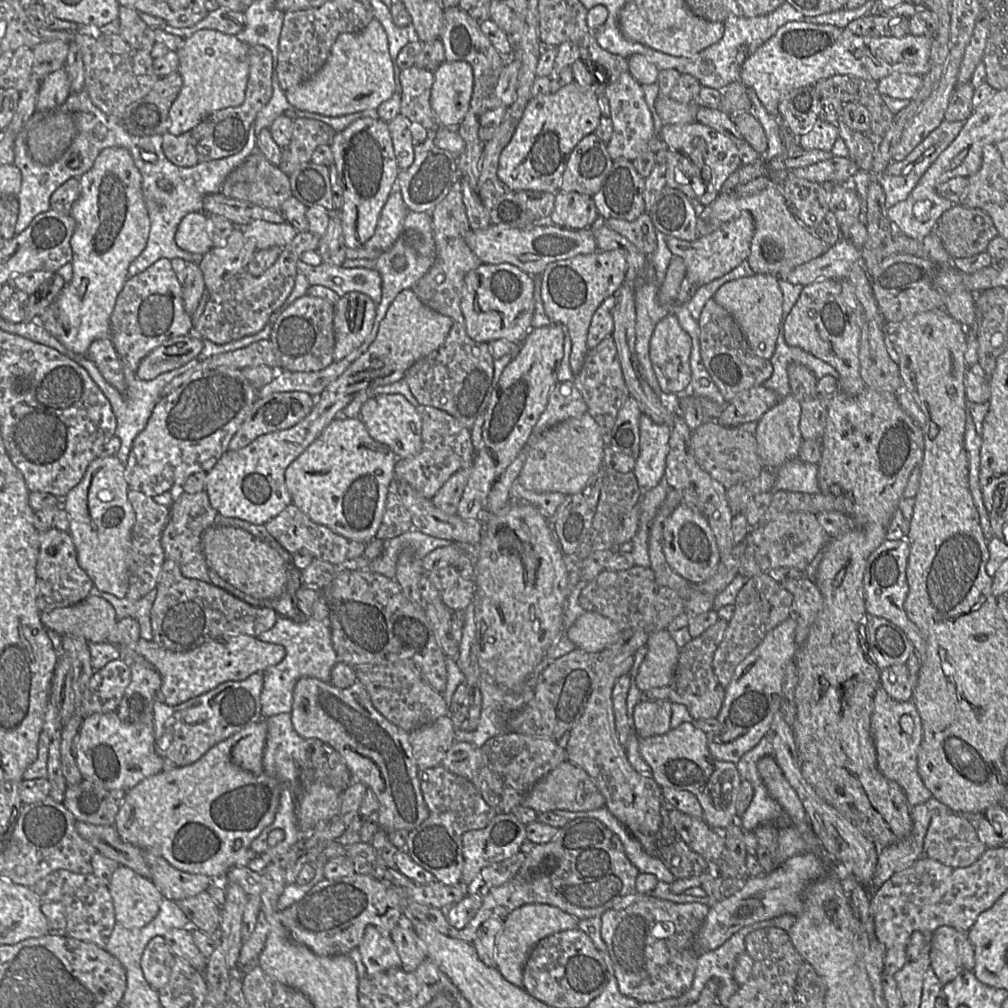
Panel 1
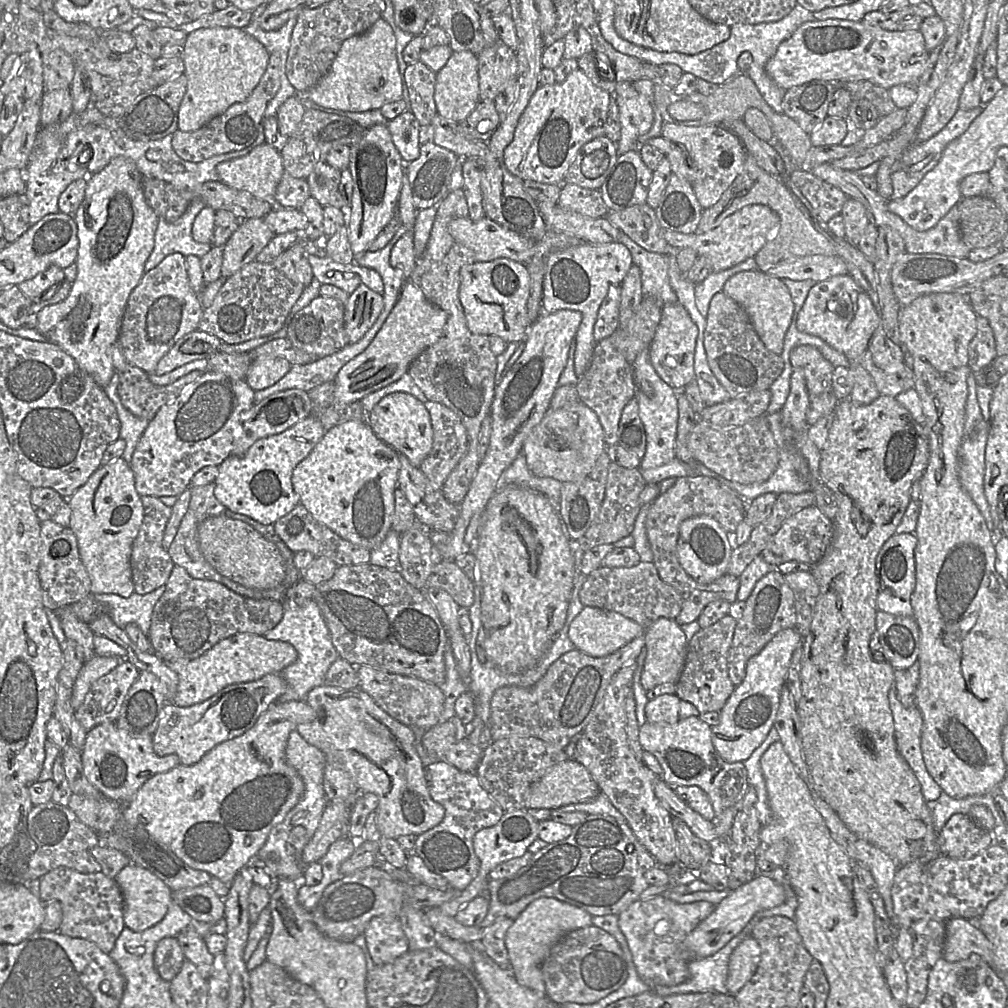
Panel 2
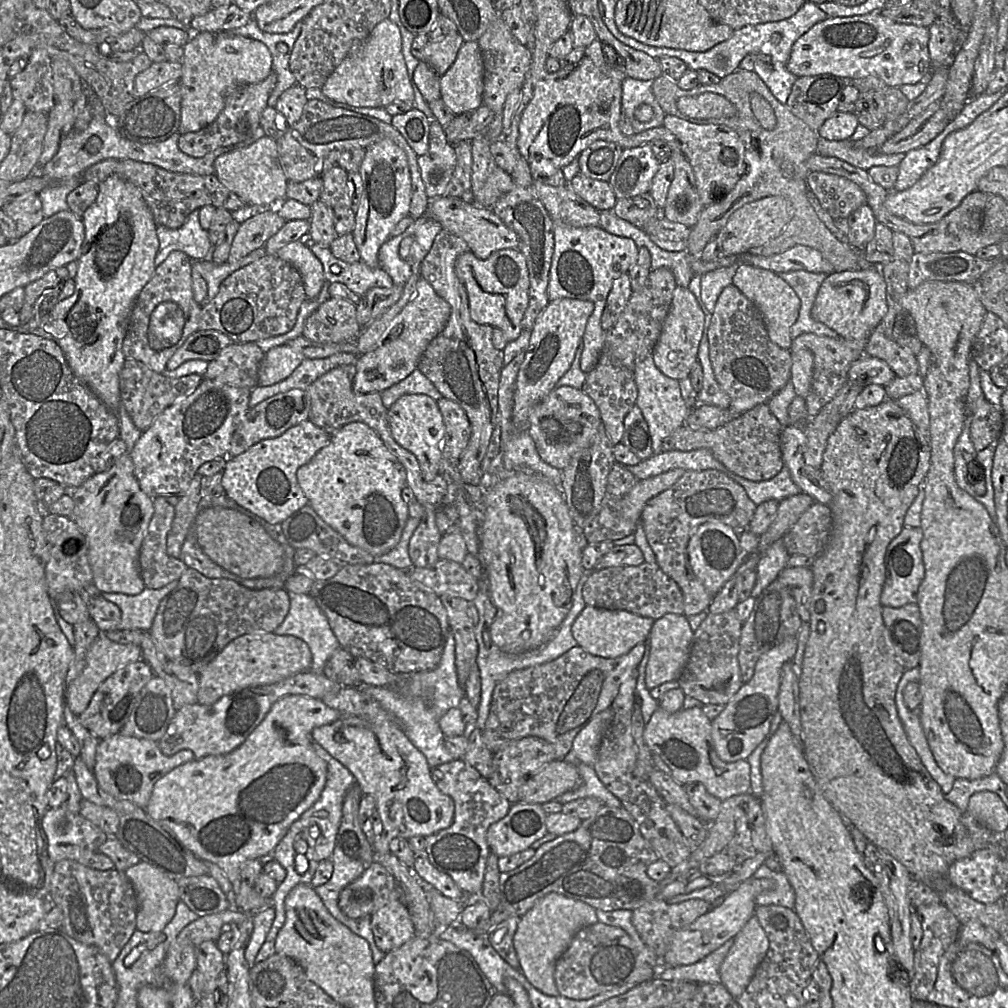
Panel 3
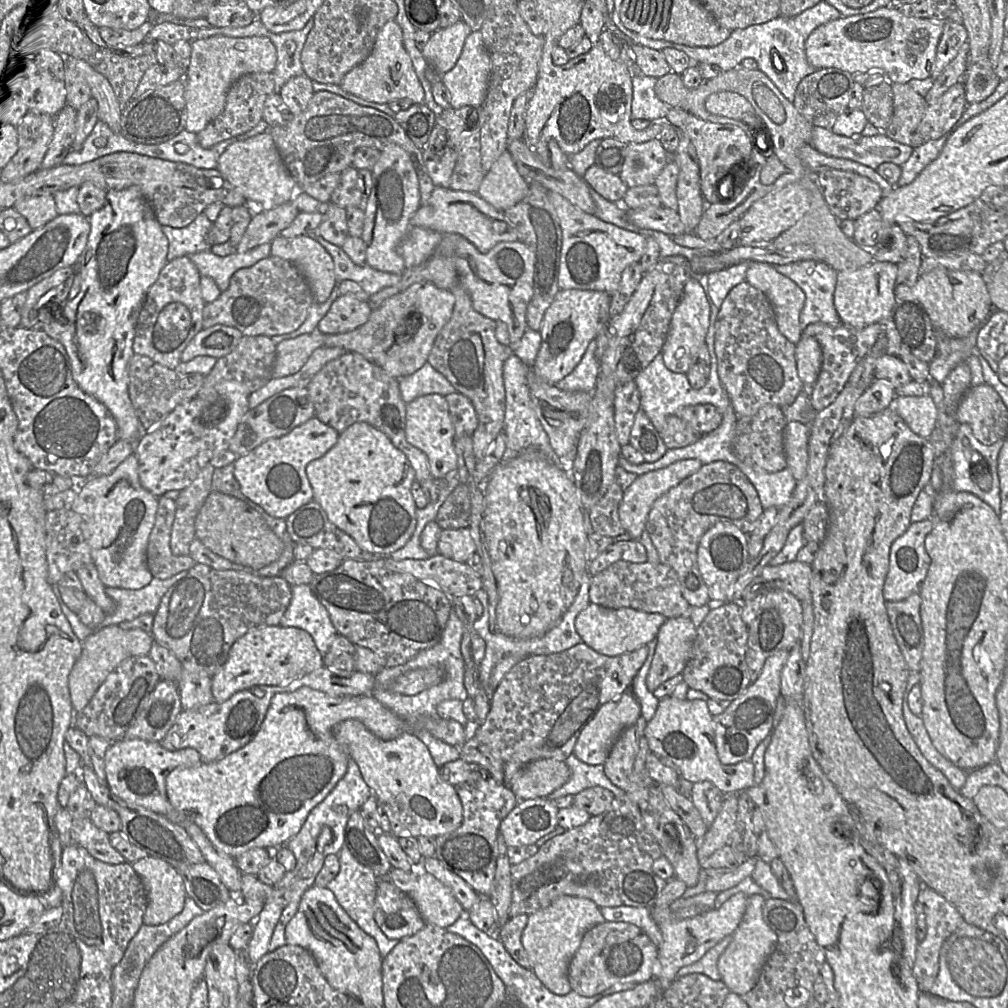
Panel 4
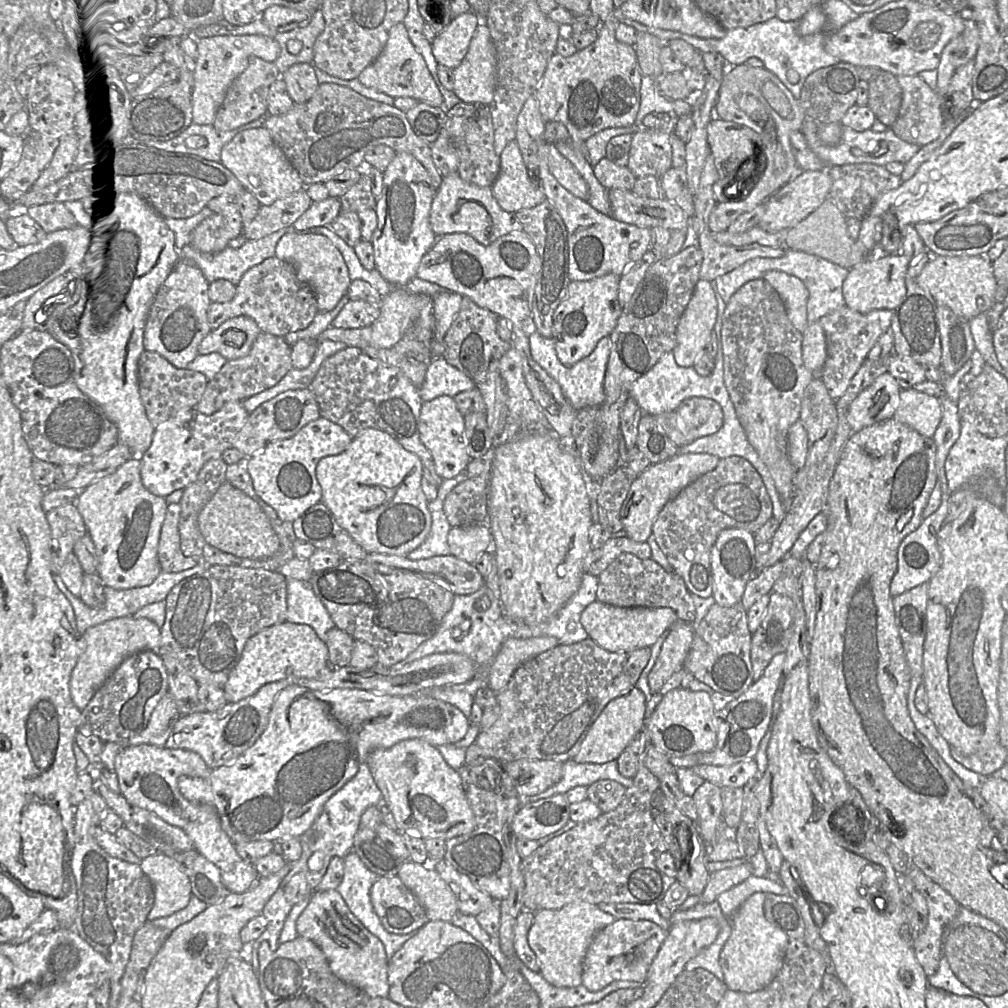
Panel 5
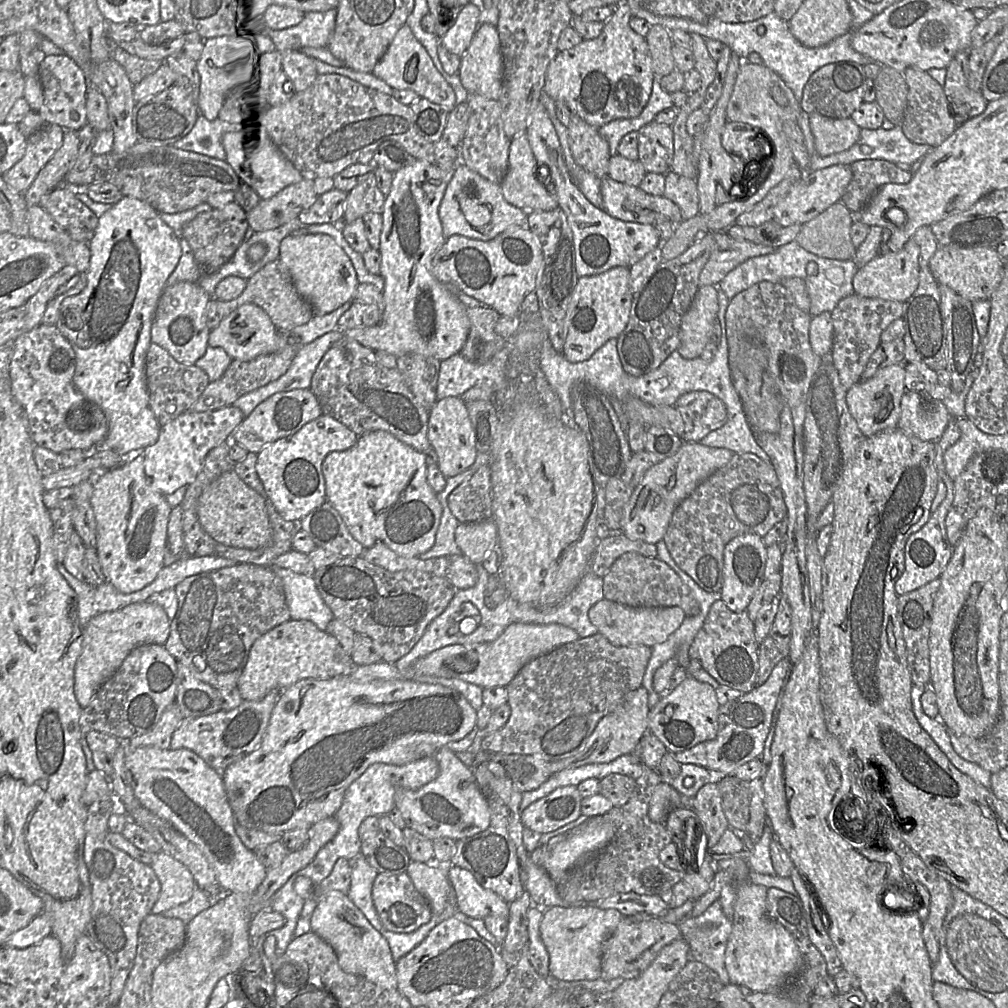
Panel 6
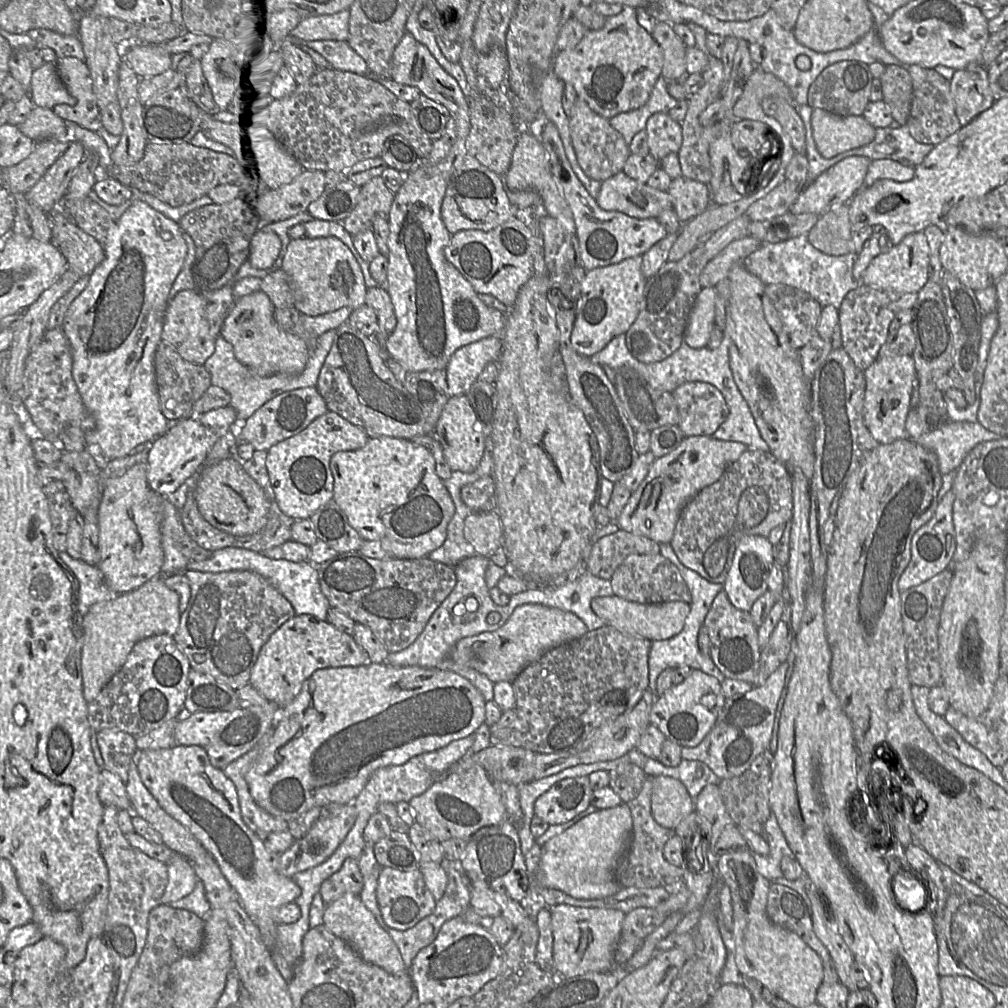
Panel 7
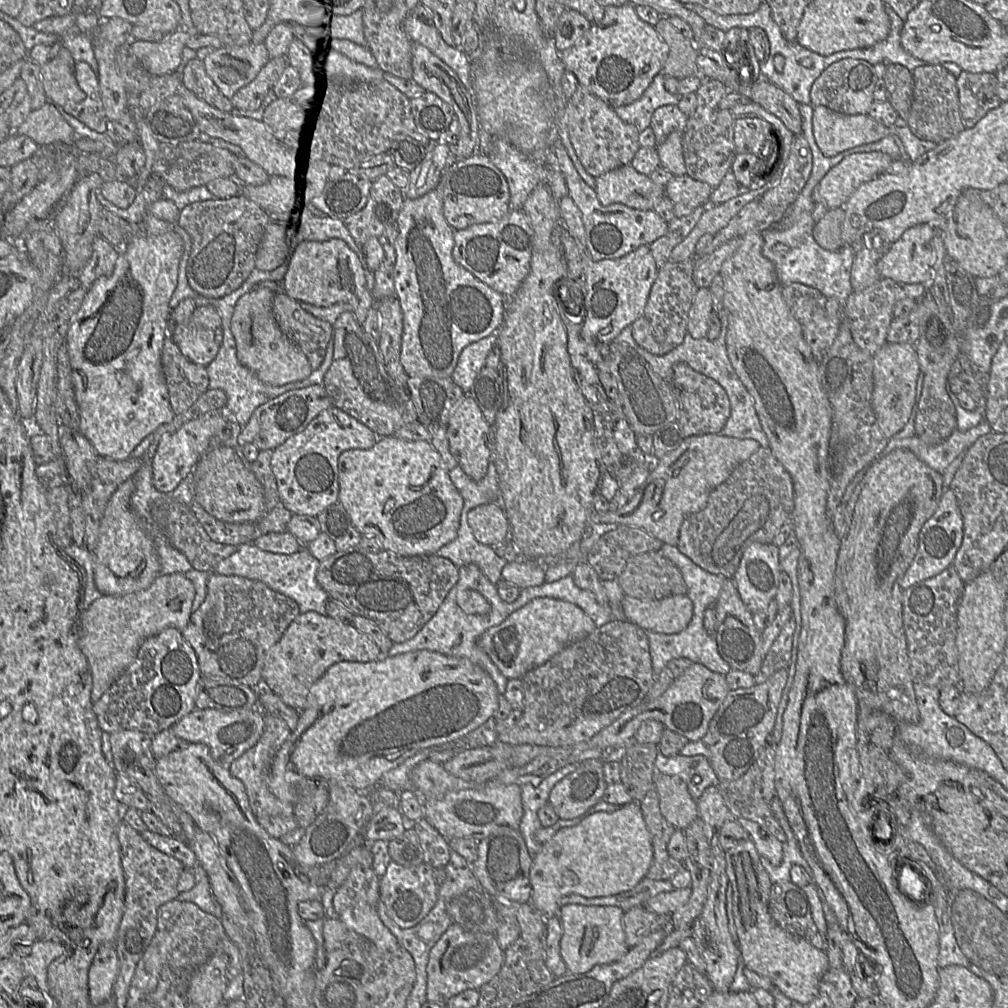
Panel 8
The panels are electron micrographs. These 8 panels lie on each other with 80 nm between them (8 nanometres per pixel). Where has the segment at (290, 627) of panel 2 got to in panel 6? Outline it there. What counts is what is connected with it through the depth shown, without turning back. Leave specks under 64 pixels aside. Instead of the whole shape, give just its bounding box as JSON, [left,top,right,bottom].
[271,565,334,631]

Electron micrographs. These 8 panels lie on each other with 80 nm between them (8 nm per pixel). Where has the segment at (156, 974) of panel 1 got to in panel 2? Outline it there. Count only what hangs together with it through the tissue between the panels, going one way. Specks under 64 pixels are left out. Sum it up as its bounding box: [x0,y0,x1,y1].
[154,937,185,982]

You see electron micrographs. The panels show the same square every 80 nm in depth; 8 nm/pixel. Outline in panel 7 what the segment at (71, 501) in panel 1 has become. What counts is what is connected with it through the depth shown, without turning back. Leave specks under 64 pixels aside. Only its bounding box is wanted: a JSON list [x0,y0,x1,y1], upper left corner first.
[97,463,164,594]

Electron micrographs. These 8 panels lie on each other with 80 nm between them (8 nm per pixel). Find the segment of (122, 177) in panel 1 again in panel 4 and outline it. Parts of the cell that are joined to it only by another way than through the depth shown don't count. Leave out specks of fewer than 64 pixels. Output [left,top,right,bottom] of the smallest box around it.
[38,187,169,442]

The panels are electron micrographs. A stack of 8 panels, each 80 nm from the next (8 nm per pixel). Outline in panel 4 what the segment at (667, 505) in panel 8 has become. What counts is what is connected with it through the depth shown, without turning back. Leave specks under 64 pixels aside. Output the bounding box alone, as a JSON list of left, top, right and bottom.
[619,459,703,540]

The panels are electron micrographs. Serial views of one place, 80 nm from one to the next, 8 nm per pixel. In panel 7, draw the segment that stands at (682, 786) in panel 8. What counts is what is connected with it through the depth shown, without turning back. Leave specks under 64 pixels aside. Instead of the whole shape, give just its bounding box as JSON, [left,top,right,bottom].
[651,776,694,829]

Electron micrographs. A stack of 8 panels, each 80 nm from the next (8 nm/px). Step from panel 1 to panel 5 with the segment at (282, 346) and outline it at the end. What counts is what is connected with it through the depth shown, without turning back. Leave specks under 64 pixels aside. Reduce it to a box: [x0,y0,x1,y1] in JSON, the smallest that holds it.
[331,300,379,329]

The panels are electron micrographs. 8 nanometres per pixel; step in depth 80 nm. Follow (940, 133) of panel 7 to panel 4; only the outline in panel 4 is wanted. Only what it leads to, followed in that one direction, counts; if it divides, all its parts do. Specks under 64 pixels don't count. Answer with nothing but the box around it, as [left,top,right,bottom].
[882,83,928,148]

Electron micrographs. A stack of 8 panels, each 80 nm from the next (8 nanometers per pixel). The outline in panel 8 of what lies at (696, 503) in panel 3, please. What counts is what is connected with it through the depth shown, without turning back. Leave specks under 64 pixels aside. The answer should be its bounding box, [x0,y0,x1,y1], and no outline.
[678,447,793,577]

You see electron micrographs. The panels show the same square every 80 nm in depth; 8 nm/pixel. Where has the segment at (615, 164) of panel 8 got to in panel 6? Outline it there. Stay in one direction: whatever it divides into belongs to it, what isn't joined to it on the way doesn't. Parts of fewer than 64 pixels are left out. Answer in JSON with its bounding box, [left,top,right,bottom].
[568,113,612,179]

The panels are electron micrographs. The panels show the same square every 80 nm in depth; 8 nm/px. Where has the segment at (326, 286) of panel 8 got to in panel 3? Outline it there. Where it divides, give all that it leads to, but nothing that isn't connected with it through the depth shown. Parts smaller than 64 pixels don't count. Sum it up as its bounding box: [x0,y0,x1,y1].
[274,239,326,298]

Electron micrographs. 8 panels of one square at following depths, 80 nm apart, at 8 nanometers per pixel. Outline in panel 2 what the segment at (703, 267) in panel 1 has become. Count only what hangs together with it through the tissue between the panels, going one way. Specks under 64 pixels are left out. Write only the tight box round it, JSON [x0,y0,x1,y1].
[661,204,779,272]

